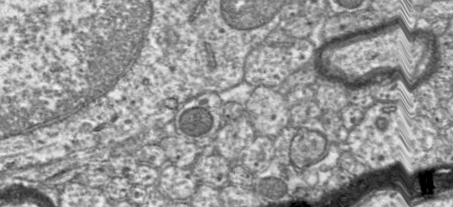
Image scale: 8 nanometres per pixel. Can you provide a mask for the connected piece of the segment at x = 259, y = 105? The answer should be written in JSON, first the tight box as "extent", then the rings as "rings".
{"extent":[244,85,290,138],"rings":[[[258,85],[244,104],[244,114],[257,135],[274,138],[289,125],[290,108],[282,89]]]}

